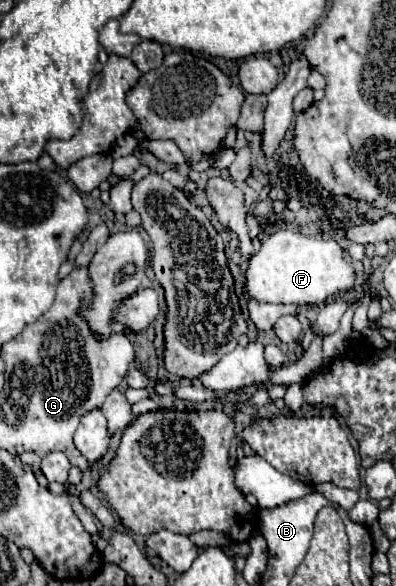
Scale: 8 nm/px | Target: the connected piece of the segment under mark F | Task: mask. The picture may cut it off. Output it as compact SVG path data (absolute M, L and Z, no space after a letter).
M279 228L273 234L263 236L261 250L249 260L245 274L245 290L257 302L273 304L321 304L327 298L353 290L355 268L347 252L335 240L319 240L303 236L297 230Z

